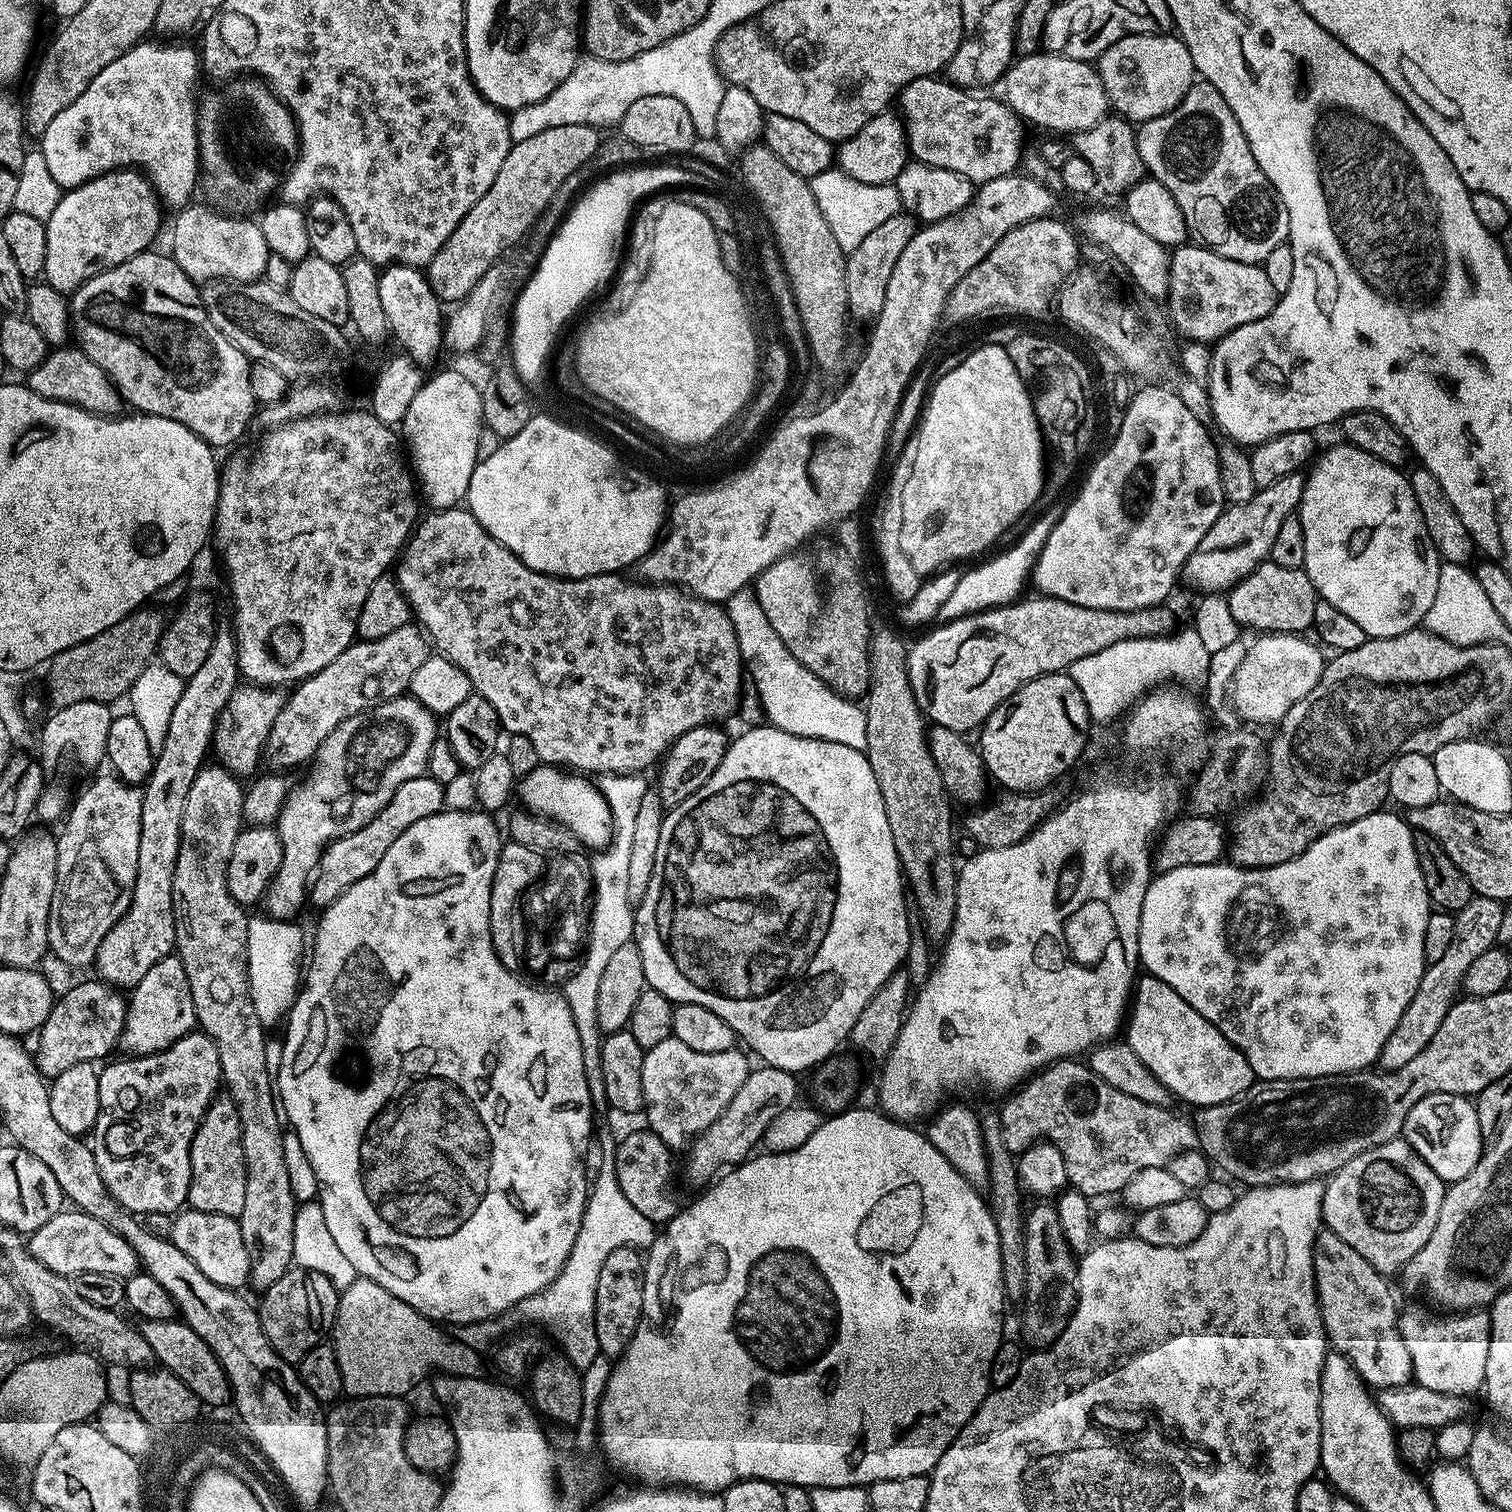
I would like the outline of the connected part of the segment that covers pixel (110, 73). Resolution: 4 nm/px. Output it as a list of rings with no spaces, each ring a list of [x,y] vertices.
[[[141,42],[132,47],[126,54],[114,58],[114,62],[110,62],[110,66],[106,66],[102,70],[98,70],[98,74],[94,74],[94,78],[82,90],[82,94],[78,94],[64,110],[54,114],[50,126],[46,126],[46,130],[38,137],[38,151],[42,154],[42,158],[45,159],[46,170],[49,171],[50,178],[61,189],[67,190],[69,188],[77,188],[80,184],[86,183],[87,180],[92,180],[94,177],[101,176],[107,172],[130,168],[139,170],[143,175],[147,176],[148,183],[156,191],[157,197],[165,209],[174,208],[173,210],[181,210],[187,207],[193,199],[191,198],[192,191],[195,188],[197,191],[198,173],[201,171],[200,146],[196,138],[194,96],[192,100],[192,87],[196,84],[196,75],[201,75],[201,72],[201,57],[198,55],[197,49],[195,47],[192,49],[188,44],[147,44],[147,42]]]

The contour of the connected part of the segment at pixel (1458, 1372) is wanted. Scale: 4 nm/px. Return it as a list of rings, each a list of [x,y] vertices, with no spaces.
[[[1401,1311],[1398,1316],[1400,1336],[1406,1342],[1406,1350],[1410,1350],[1412,1370],[1415,1383],[1430,1390],[1441,1391],[1442,1394],[1467,1397],[1468,1392],[1481,1391],[1484,1388],[1486,1374],[1486,1354],[1488,1353],[1488,1328],[1480,1325],[1472,1314],[1448,1314],[1445,1320],[1436,1320],[1432,1328],[1424,1328],[1424,1320],[1416,1312]]]

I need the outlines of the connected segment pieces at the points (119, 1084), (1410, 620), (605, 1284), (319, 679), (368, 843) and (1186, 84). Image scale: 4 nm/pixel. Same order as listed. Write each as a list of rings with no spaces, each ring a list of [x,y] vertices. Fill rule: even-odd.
[[[193,1030],[169,1048],[161,1048],[159,1052],[151,1052],[148,1056],[124,1059],[128,1060],[105,1063],[105,1068],[101,1067],[98,1072],[100,1081],[96,1098],[100,1112],[96,1115],[96,1126],[90,1133],[90,1147],[97,1164],[97,1174],[101,1176],[109,1194],[125,1211],[141,1217],[167,1217],[181,1211],[188,1199],[191,1176],[189,1146],[196,1125],[208,1111],[209,1104],[213,1103],[215,1096],[212,1095],[216,1087],[219,1089],[222,1084],[218,1050],[206,1033]]]
[[[1339,443],[1334,445],[1333,448],[1326,449],[1324,453],[1321,451],[1306,472],[1302,498],[1298,507],[1300,525],[1302,526],[1302,542],[1304,543],[1303,570],[1310,578],[1312,585],[1316,587],[1317,597],[1320,600],[1330,602],[1330,606],[1338,606],[1338,610],[1342,610],[1342,614],[1347,614],[1353,622],[1358,622],[1358,626],[1362,626],[1365,637],[1390,638],[1423,625],[1424,616],[1430,610],[1430,602],[1434,602],[1434,594],[1438,590],[1438,574],[1440,573],[1442,557],[1426,530],[1422,510],[1418,510],[1418,502],[1414,498],[1411,479],[1405,473],[1403,476],[1399,467],[1382,462],[1371,456],[1370,453],[1356,448],[1353,444]]]
[[[625,1247],[611,1251],[601,1264],[598,1273],[596,1305],[594,1306],[594,1328],[597,1331],[601,1353],[609,1358],[619,1357],[624,1351],[637,1324],[642,1320],[642,1256],[637,1249]]]
[[[409,622],[398,626],[396,630],[390,630],[388,634],[377,640],[357,639],[340,654],[328,666],[305,680],[299,681],[291,689],[291,694],[278,714],[263,749],[262,760],[268,764],[269,771],[286,772],[298,764],[307,765],[315,757],[316,751],[322,746],[322,742],[346,718],[371,708],[381,700],[391,700],[392,697],[401,695],[407,689],[410,678],[414,678],[414,670],[426,662],[430,654],[430,641],[423,631],[415,623]]]
[[[427,774],[409,775],[406,782],[396,787],[390,802],[386,802],[384,809],[370,823],[363,824],[357,832],[337,836],[324,849],[318,865],[318,875],[310,888],[311,903],[313,900],[319,906],[327,906],[337,900],[354,882],[363,881],[370,876],[395,840],[423,816],[432,816],[441,811],[443,803],[444,789],[440,783]]]
[[[1176,34],[1124,36],[1099,56],[1098,71],[1109,105],[1129,122],[1164,116],[1171,108],[1177,108],[1194,83],[1188,47]]]

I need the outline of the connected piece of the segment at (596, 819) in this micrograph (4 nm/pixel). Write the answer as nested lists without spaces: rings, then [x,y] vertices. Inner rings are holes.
[[[536,766],[524,777],[518,780],[518,796],[529,813],[543,816],[545,820],[565,827],[576,839],[594,850],[600,850],[611,843],[612,812],[608,800],[594,785],[590,784],[583,775],[573,774],[568,770],[561,770],[556,766]]]

